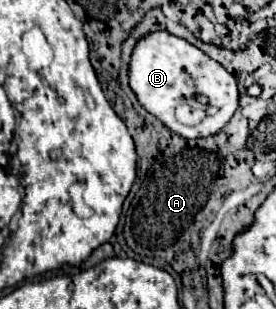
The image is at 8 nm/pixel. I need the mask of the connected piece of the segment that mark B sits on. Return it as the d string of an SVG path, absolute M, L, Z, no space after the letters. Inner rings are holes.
M169 31L147 33L135 43L129 61L129 85L139 103L151 115L155 115L165 127L185 139L207 137L221 131L225 123L233 117L239 99L237 81L223 65L207 57L201 49L187 43L185 39L171 35ZM185 97L201 97L207 105L215 105L217 111L213 115L207 115L197 125L183 125L177 121L175 109Z

